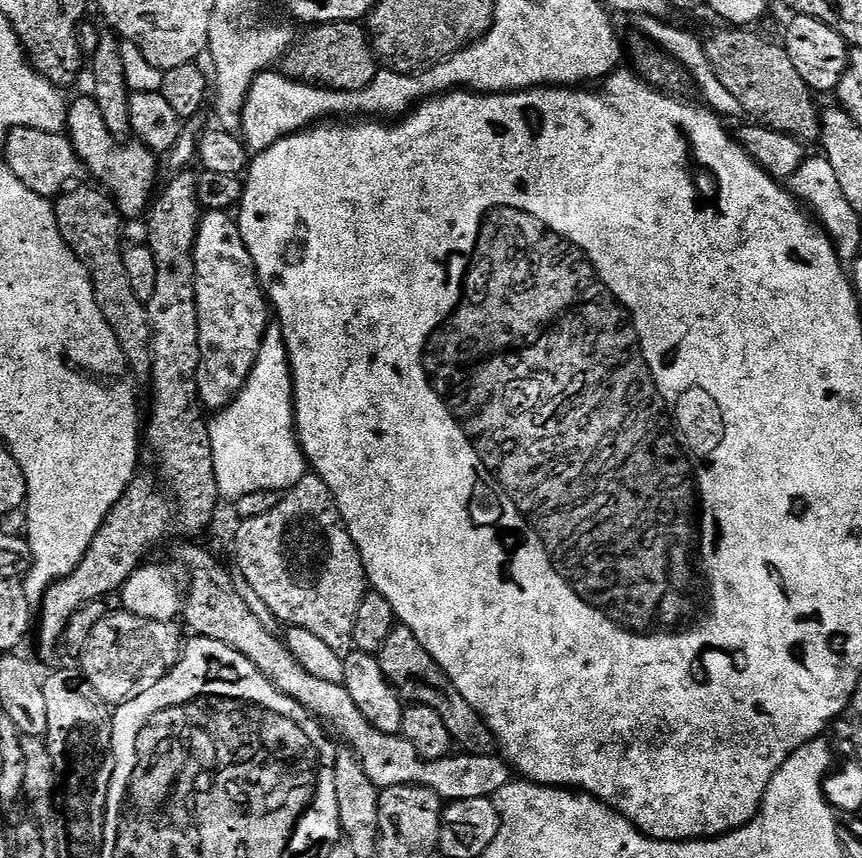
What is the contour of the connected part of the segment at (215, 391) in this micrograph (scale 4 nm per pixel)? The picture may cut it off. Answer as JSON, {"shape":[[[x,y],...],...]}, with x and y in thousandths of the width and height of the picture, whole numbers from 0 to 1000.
{"shape":[[[238,246],[232,253],[223,293],[227,321],[227,355],[230,357],[230,455],[232,469],[241,478],[267,473],[285,450],[306,402],[306,390],[313,381],[313,355],[281,282],[275,253],[268,246]]]}

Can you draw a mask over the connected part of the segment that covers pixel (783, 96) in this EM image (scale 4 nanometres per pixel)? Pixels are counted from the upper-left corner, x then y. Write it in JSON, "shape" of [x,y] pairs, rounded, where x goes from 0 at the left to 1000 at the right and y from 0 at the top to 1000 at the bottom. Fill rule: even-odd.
{"shape":[[[840,30],[836,37],[816,48],[820,68],[839,100],[860,120],[862,129],[878,145],[916,156],[934,166],[947,166],[951,161],[952,127],[947,126],[944,108],[921,82],[916,63],[912,63],[908,50],[894,51],[885,47],[877,35],[862,31]]]}

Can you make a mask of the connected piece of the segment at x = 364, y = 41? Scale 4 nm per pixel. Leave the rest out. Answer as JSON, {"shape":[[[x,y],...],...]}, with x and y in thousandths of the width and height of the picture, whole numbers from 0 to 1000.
{"shape":[[[416,27],[369,28],[354,37],[357,38],[349,47],[340,45],[327,66],[331,89],[365,98],[368,103],[386,103],[390,107],[414,107],[429,100],[439,83],[439,71],[426,36]]]}

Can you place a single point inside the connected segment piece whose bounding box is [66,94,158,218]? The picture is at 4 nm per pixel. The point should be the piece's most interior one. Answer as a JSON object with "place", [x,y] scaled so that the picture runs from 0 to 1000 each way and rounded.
{"place":[148,199]}

